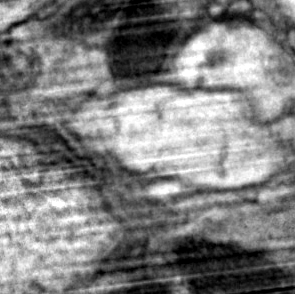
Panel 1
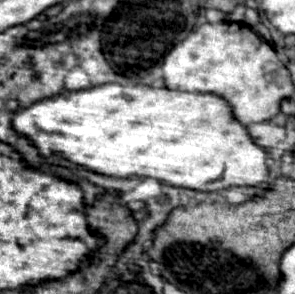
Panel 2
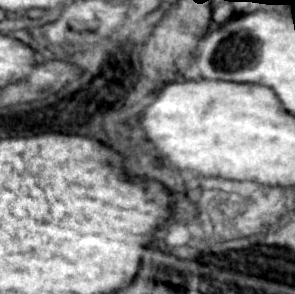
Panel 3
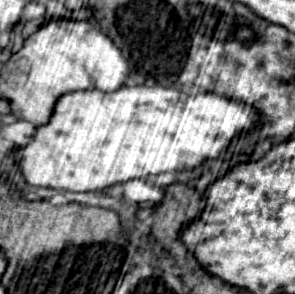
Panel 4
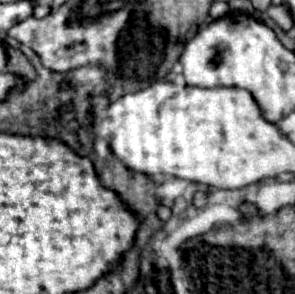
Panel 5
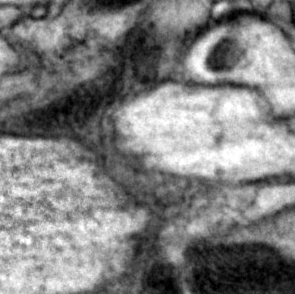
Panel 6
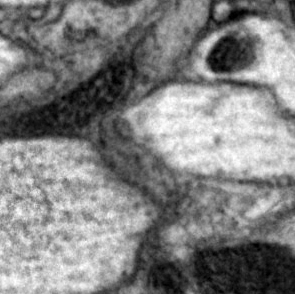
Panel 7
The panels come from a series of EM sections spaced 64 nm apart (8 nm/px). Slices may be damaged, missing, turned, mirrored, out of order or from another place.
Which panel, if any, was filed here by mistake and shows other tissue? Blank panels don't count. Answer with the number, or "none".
none

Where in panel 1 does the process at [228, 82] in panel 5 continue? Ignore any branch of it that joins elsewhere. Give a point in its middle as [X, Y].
[232, 53]

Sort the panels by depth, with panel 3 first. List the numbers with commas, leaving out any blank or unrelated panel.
3, 7, 6, 5, 1, 4, 2

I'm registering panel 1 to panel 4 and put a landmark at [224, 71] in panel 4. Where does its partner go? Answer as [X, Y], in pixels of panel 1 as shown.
[70, 71]

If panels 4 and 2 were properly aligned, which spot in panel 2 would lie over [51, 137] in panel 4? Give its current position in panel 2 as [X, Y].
[243, 137]

